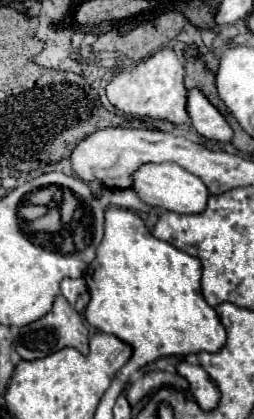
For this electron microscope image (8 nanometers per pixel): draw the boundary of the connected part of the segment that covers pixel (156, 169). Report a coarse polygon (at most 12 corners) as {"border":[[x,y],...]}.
{"border":[[174,162],[140,166],[134,192],[176,214],[204,212],[206,184]]}

